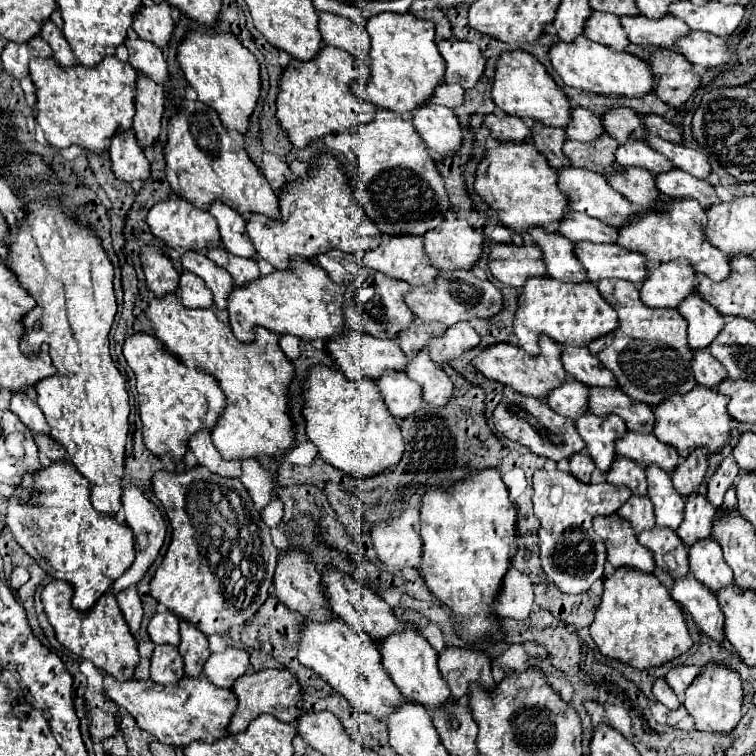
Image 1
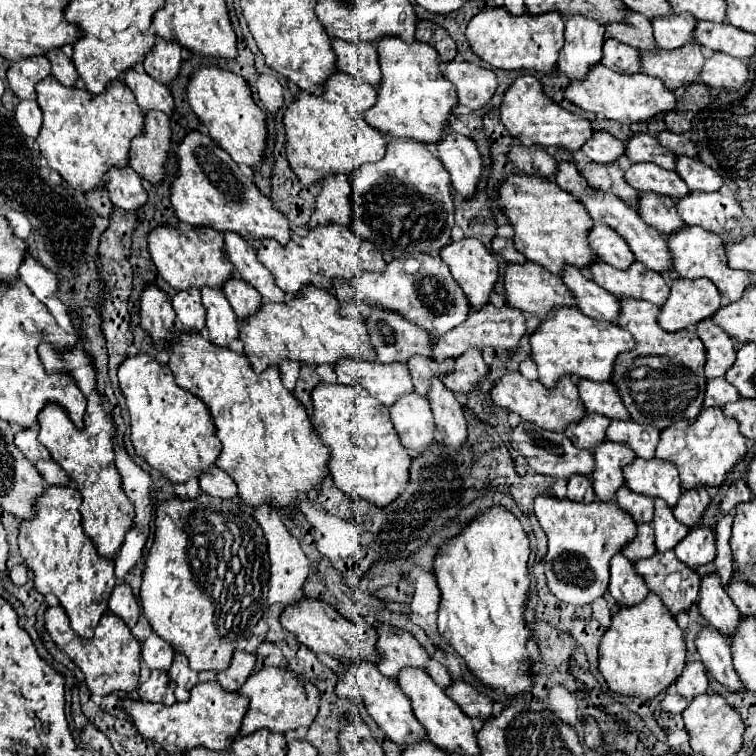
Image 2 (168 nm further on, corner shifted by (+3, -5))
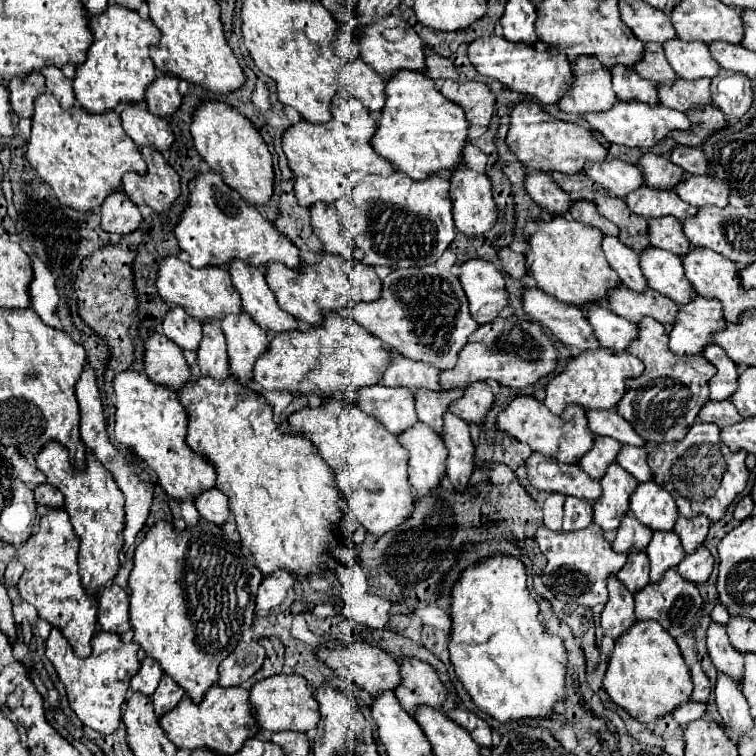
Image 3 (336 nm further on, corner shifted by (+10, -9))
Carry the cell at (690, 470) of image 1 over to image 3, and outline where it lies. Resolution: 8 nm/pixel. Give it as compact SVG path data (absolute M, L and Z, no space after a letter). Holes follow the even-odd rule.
M700 515L700 517L678 517L676 525L674 525L674 531L676 535L680 537L682 541L682 547L686 553L692 553L698 545L702 545L702 541L706 539L708 535L708 527L710 527L710 521L708 517Z

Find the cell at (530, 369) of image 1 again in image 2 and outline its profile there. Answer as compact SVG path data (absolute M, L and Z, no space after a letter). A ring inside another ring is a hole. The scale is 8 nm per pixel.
M505 373L505 377L499 379L491 389L491 397L497 407L509 409L523 421L531 421L537 427L555 433L563 433L571 423L577 423L585 417L585 405L579 397L579 389L569 377L563 377L563 381L559 381L555 389L545 389L539 381L529 381L521 373Z

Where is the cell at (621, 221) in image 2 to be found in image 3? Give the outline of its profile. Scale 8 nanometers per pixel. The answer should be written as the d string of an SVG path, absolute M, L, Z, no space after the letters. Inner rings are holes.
M652 245L644 247L640 253L640 269L652 289L670 297L678 305L688 303L692 295L692 285L684 281L682 259L664 249L656 249Z

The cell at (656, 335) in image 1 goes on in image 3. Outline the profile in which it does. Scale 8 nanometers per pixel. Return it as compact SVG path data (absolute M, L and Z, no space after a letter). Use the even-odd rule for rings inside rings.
M652 317L640 321L636 339L630 341L628 353L634 353L644 363L640 377L628 379L628 389L618 405L618 415L624 417L648 447L682 439L696 421L698 411L708 401L708 381L716 369L702 357L680 357L668 349L668 333L664 325Z

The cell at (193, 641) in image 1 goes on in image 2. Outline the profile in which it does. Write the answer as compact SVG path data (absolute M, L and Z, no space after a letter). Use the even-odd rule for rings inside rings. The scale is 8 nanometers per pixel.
M179 653L173 659L171 669L167 671L169 679L177 685L175 687L175 697L177 701L187 701L189 699L189 691L193 689L193 685L197 683L197 673L187 665L187 657L179 657Z

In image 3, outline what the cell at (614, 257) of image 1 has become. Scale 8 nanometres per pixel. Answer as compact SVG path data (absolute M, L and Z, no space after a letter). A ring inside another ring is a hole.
M626 285L610 287L606 293L606 301L610 311L628 319L630 323L638 323L642 317L654 317L668 327L678 311L678 305L672 299L656 293L650 287L644 293L636 293L634 289L630 291Z

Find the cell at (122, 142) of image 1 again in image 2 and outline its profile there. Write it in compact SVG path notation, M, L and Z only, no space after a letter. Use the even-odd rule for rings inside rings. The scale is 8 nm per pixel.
M129 167L111 169L109 181L107 181L107 193L109 193L111 203L125 211L139 209L147 201L143 181L139 181L139 175L131 171Z

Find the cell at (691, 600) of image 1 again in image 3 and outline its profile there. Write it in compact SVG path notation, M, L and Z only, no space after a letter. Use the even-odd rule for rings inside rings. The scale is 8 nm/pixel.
M718 671L714 695L716 695L716 705L724 719L724 725L730 727L728 729L730 737L738 741L740 735L752 727L752 717L748 711L748 703L740 693L740 685L736 685L732 677Z

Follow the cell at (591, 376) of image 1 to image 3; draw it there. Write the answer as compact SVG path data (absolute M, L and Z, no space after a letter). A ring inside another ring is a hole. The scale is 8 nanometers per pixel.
M600 409L600 411L592 411L586 413L588 423L590 423L590 431L596 435L606 435L612 437L620 443L626 445L646 445L636 431L632 429L632 425L628 425L628 421L624 421L616 409Z

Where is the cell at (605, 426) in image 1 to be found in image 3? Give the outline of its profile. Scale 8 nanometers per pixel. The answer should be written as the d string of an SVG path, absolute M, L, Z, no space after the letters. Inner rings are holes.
M608 465L604 477L600 479L602 495L594 507L594 521L604 529L616 529L620 517L628 511L628 497L636 489L638 481L620 469L620 465Z

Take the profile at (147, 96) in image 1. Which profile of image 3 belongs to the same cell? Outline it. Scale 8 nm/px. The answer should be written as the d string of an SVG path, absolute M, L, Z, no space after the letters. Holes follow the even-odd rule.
M142 149L140 153L148 165L146 173L126 173L122 187L136 205L148 205L158 213L168 211L180 195L180 177L156 149Z

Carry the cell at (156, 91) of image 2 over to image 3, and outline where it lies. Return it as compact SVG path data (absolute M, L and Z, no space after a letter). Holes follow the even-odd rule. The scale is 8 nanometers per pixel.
M144 101L140 103L120 103L120 117L124 131L136 141L138 147L150 145L156 147L158 151L170 149L174 135L170 131L168 119L156 117L154 113L148 113L148 107Z

